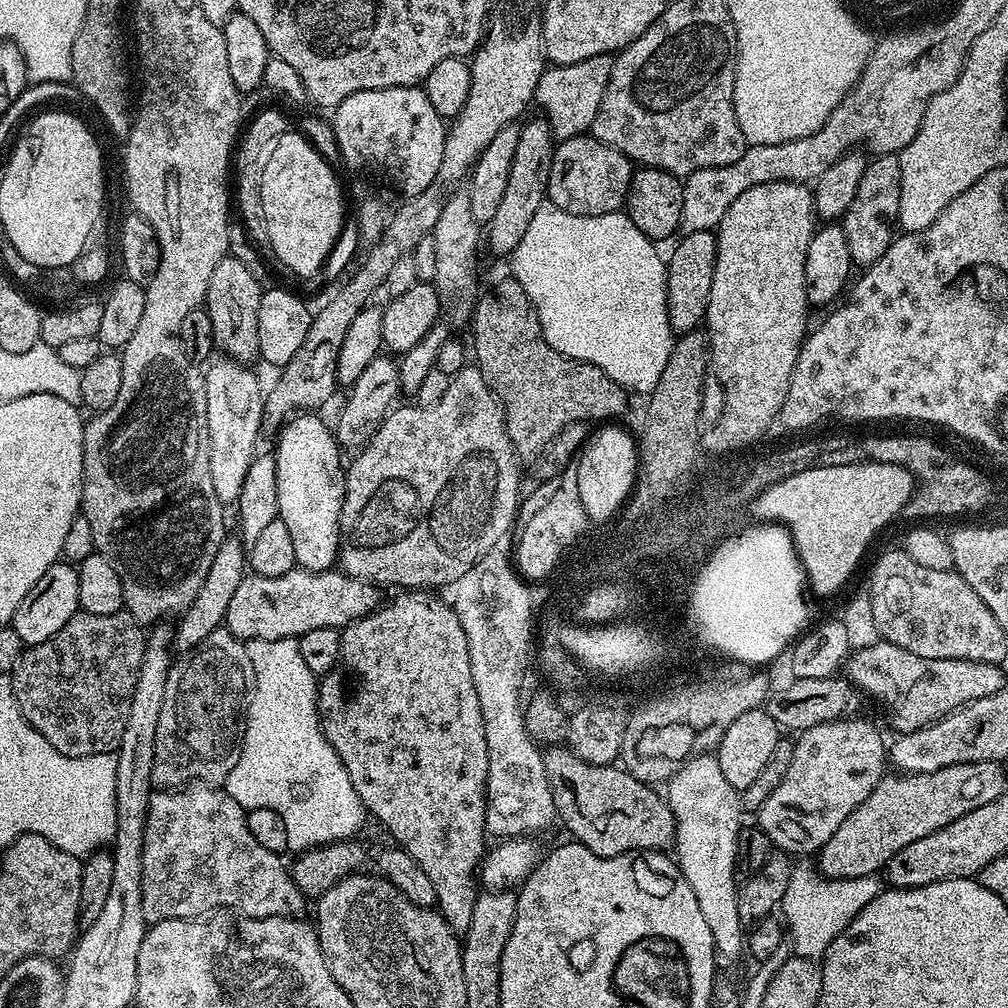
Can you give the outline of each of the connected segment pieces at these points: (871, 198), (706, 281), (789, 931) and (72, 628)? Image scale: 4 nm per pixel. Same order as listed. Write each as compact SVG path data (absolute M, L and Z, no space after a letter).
M876 154L869 159L866 174L862 174L862 182L858 182L858 194L854 194L854 202L850 202L850 210L842 217L842 227L846 234L846 246L850 246L850 258L853 265L861 269L871 268L879 262L882 254L891 246L894 231L898 224L898 198L902 194L902 170L900 158L896 154Z
M690 232L675 241L676 249L666 260L668 269L668 317L673 333L697 331L705 323L710 302L710 282L714 282L716 233Z
M793 867L790 886L786 886L786 894L780 899L779 915L782 917L783 927L786 929L787 939L790 941L791 951L807 960L819 961L824 951L850 926L850 922L872 901L882 890L882 880L879 875L863 876L862 878L846 878L845 880L830 880L819 875L815 867Z
M83 610L77 612L75 616L70 618L70 622L66 622L66 626L62 626L57 634L52 635L46 642L29 645L19 660L18 666L11 673L12 693L15 695L20 712L26 718L28 724L38 730L60 754L66 754L67 756L97 756L107 752L115 753L122 742L122 730L126 730L126 718L130 718L134 686L138 686L138 674L142 670L145 643L145 629L140 621L128 615L127 611L121 610L114 614L90 614Z

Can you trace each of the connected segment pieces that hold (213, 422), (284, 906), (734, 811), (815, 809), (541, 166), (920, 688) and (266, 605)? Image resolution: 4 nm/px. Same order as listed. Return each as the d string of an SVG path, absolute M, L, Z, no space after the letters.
M231 358L219 359L213 359L204 372L210 479L214 482L214 494L218 494L221 504L231 506L239 501L246 474L258 455L256 443L262 437L266 392L263 387L260 389L260 380L248 369L251 367L247 363Z
M191 784L179 789L153 791L148 802L146 834L142 842L142 886L140 887L142 890L142 914L149 925L157 924L163 920L195 920L217 910L235 910L237 913L253 916L254 918L270 918L271 916L303 917L305 915L304 904L306 904L306 898L298 890L296 883L292 881L289 865L287 863L283 864L280 860L283 859L277 853L266 850L266 846L259 844L258 838L254 838L254 834L250 834L246 809L238 802L234 802L234 798L230 798L230 794L224 789L208 784Z
M697 754L681 763L676 772L667 781L666 799L676 823L676 839L674 841L674 859L680 866L680 872L690 882L690 890L694 890L694 898L698 898L698 907L702 909L702 919L710 929L712 941L716 947L717 957L736 956L746 948L746 925L738 918L738 881L736 878L736 839L742 827L742 796L737 788L726 782L722 774L722 766L715 755Z
M845 718L843 720L831 720L830 722L822 722L818 726L810 726L802 733L795 737L792 745L792 753L790 754L790 766L786 766L786 774L782 778L782 782L778 782L778 786L774 790L774 794L770 794L770 798L766 798L766 802L758 809L758 827L761 832L768 836L769 845L776 844L781 853L793 854L792 852L812 852L819 853L820 848L826 842L830 842L830 834L834 834L834 830L838 830L838 826L842 826L842 822L846 822L846 818L850 818L850 814L854 810L858 810L858 806L862 806L862 802L866 802L866 798L870 798L870 792L878 786L879 782L886 775L886 740L880 737L880 732L872 724L867 724L864 720L856 720L857 718Z
M525 119L519 125L518 150L514 150L514 166L510 166L510 179L506 181L506 195L494 218L486 226L486 248L496 256L511 257L512 252L522 242L526 229L534 219L534 210L546 202L548 194L548 179L554 151L554 137L547 120Z
M881 639L874 646L855 649L846 661L847 668L848 683L888 711L888 720L896 734L925 728L964 704L998 694L1006 686L1000 664L918 658L918 654L910 654L910 650Z
M297 566L291 572L282 574L278 578L248 574L238 586L233 600L230 601L230 610L226 610L224 624L228 631L245 642L249 640L277 640L287 636L299 638L310 630L322 630L323 628L343 630L349 624L353 624L355 620L361 620L369 612L374 612L381 607L380 592L381 589L377 585L371 584L370 581L359 580L340 570L305 572L303 568Z

